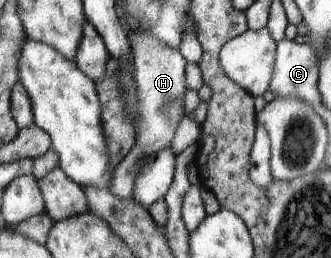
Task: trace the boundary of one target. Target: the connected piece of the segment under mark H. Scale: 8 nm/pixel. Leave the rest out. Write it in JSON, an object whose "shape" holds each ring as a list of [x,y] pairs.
{"shape":[[[138,27],[131,33],[126,32],[135,72],[135,85],[139,98],[139,124],[136,142],[132,150],[117,164],[111,172],[107,190],[119,199],[130,199],[133,193],[133,182],[139,173],[140,165],[152,154],[171,146],[176,128],[186,114],[183,111],[185,95],[186,59],[178,49],[172,48],[156,35]]]}

